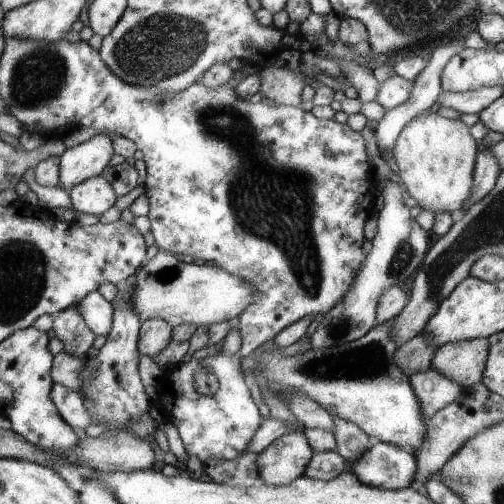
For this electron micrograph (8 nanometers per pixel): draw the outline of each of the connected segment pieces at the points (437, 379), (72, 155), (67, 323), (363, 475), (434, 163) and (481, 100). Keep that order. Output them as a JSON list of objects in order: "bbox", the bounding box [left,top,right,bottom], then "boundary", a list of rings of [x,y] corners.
[{"bbox":[410,367,464,420],"boundary":[[[432,367],[413,374],[410,381],[422,402],[422,410],[428,420],[436,412],[448,406],[464,388]]]},{"bbox":[61,132,116,192],"boundary":[[[100,132],[88,142],[69,148],[62,157],[61,185],[72,192],[79,184],[107,171],[116,150],[114,137]]]},{"bbox":[54,306,97,358],"boundary":[[[78,306],[61,311],[55,318],[54,329],[65,345],[64,350],[74,356],[87,358],[97,334],[91,329]]]},{"bbox":[346,442,418,490],"boundary":[[[380,442],[367,450],[350,468],[346,470],[355,474],[365,485],[376,488],[398,490],[410,487],[418,474],[418,460],[412,452],[406,452],[398,445]]]},{"bbox":[393,112,480,217],"boundary":[[[437,112],[421,115],[406,124],[393,146],[399,176],[404,186],[408,188],[410,196],[419,202],[422,209],[431,210],[435,214],[450,213],[457,217],[463,212],[463,206],[470,200],[475,186],[475,160],[478,158],[480,146],[471,135],[470,127],[460,119],[447,119]]]},{"bbox":[437,87,503,114],"boundary":[[[482,87],[475,91],[455,93],[441,89],[437,96],[440,107],[455,110],[462,114],[478,114],[484,110],[493,100],[500,98],[503,94],[503,87]]]}]

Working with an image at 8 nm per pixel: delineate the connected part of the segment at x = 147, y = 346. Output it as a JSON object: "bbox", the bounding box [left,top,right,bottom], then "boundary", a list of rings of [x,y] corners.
{"bbox":[139,319,173,356],"boundary":[[[146,319],[139,331],[140,352],[148,356],[158,356],[172,340],[173,328],[162,319]]]}

